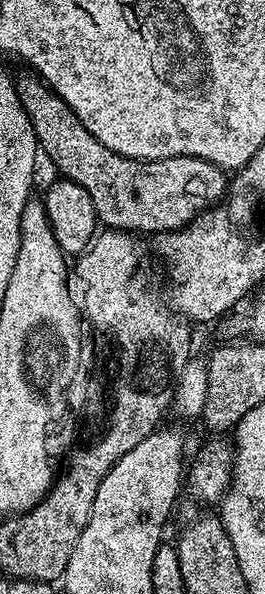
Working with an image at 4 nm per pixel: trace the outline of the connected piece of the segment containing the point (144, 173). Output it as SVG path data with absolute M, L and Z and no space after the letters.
M37 74L17 77L18 97L32 122L37 147L54 163L63 180L84 186L96 206L99 225L110 230L143 234L175 232L192 223L227 195L228 176L212 162L195 156L173 156L163 160L133 160L108 150L76 118L76 114Z

